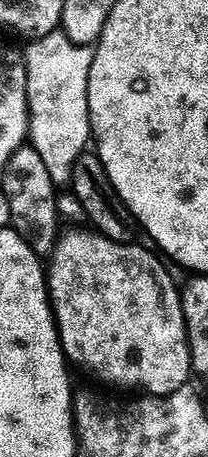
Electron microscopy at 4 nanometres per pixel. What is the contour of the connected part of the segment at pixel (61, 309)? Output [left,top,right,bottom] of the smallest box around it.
[46,228,186,387]

